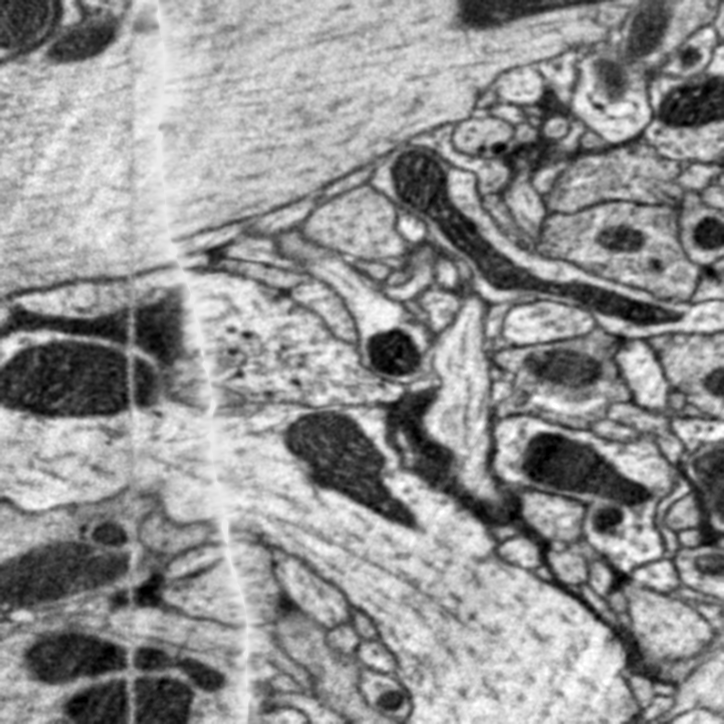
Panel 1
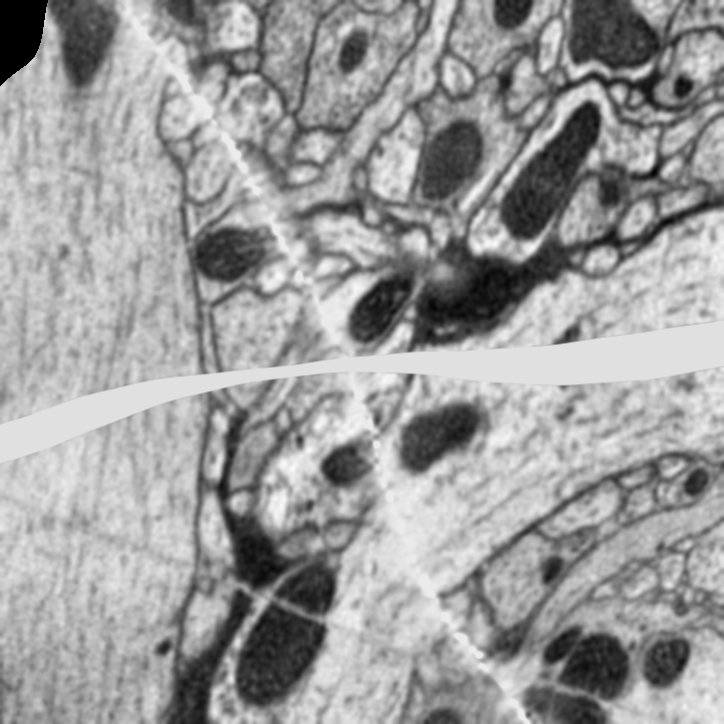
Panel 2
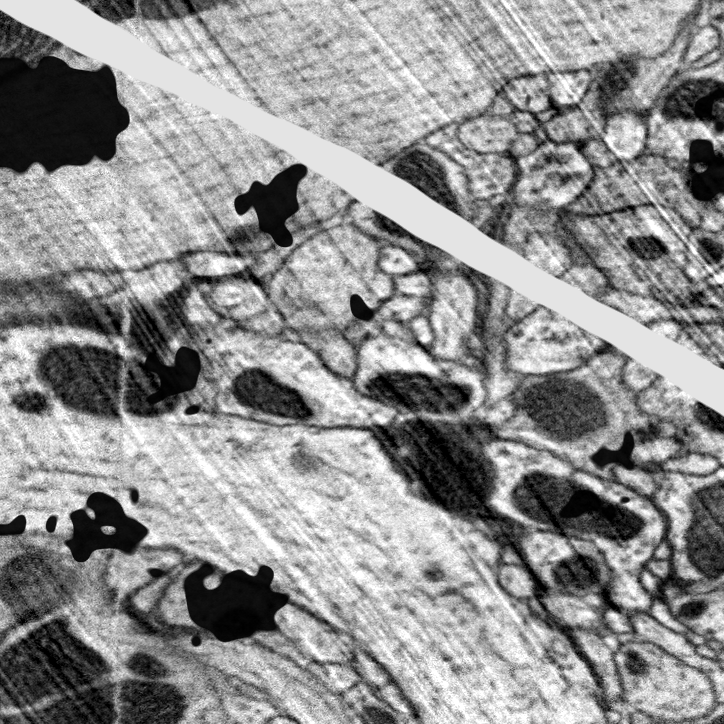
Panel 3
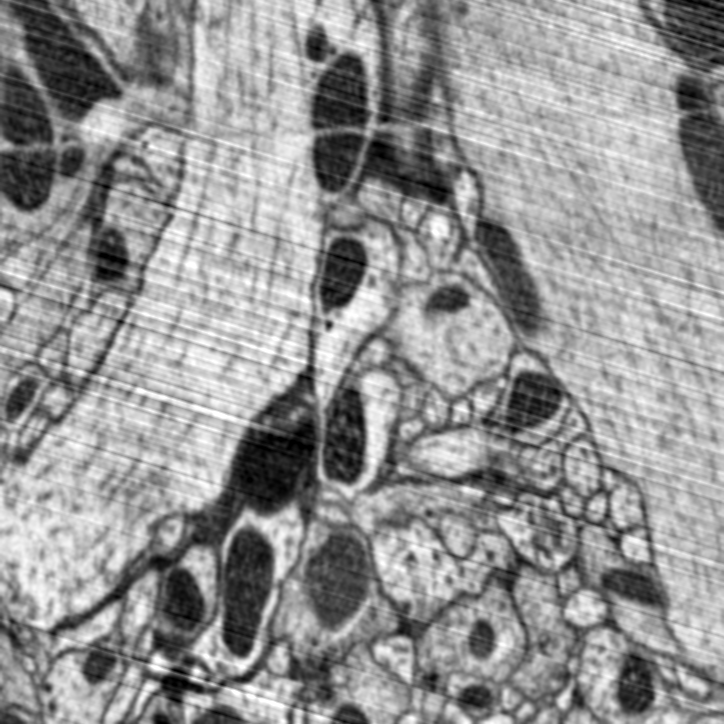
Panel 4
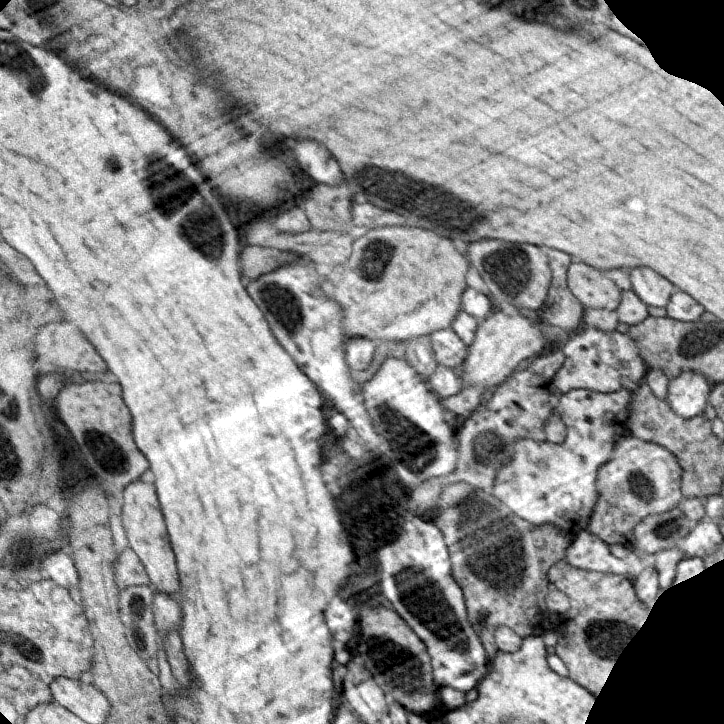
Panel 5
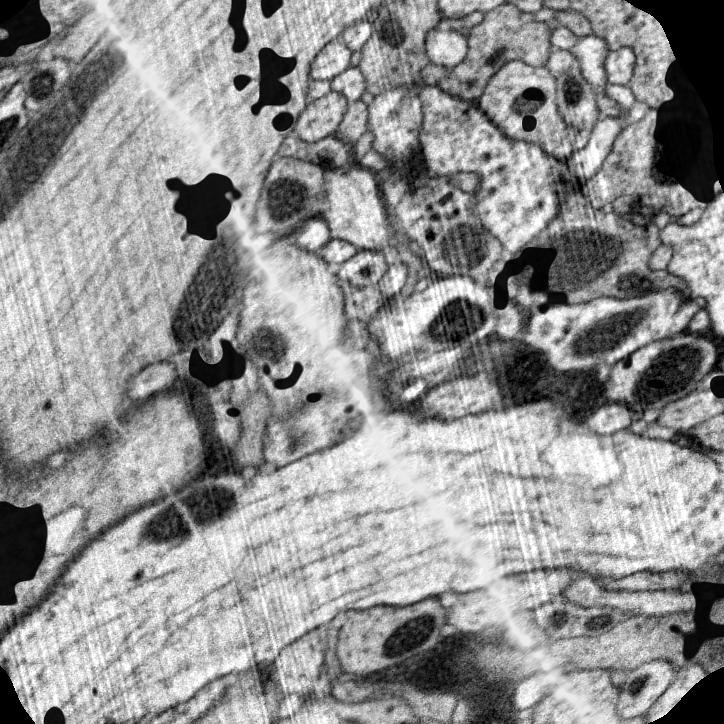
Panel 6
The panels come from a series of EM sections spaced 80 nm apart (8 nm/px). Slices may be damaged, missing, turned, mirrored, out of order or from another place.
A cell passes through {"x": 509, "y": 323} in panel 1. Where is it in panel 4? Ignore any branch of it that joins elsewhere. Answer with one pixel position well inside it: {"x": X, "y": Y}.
{"x": 411, "y": 569}

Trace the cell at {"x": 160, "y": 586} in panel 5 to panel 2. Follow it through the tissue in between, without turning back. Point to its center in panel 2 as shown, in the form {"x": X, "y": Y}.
{"x": 600, "y": 503}

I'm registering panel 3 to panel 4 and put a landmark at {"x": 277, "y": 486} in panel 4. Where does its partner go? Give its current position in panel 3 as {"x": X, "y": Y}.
{"x": 474, "y": 466}

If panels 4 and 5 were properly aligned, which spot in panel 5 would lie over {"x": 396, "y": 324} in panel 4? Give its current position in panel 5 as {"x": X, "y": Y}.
{"x": 361, "y": 311}

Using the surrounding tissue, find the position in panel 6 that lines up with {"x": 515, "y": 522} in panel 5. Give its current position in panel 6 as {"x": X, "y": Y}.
{"x": 541, "y": 232}

